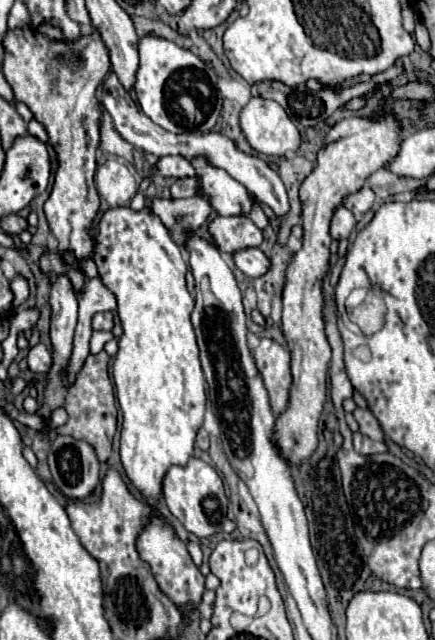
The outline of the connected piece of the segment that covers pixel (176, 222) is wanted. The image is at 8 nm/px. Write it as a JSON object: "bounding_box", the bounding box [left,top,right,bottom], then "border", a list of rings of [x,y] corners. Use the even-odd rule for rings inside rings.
{"bounding_box":[152,194,212,248],"border":[[[196,194],[196,196],[184,198],[184,200],[156,198],[152,202],[152,212],[160,216],[164,226],[170,230],[174,242],[180,248],[184,248],[184,240],[188,238],[188,232],[200,228],[208,220],[208,216],[212,212],[212,204],[206,194],[202,194],[202,196]]]}

